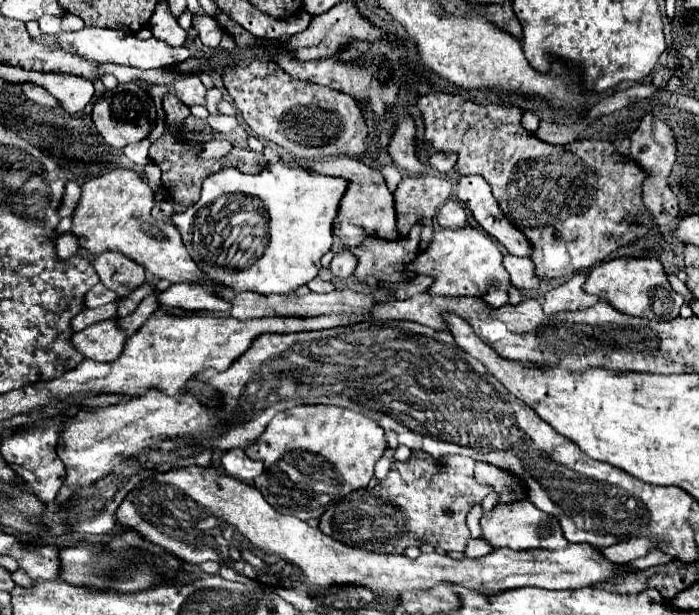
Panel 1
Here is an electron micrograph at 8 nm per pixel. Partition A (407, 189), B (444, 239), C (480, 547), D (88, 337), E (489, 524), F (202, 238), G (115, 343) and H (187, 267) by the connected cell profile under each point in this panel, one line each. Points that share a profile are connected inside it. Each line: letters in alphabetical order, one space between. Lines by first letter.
A
B
C
D G
E
F
H

